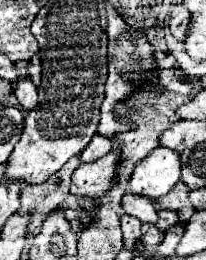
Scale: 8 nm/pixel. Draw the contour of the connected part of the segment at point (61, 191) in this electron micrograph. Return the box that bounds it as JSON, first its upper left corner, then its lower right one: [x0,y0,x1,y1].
[21,156,81,216]

